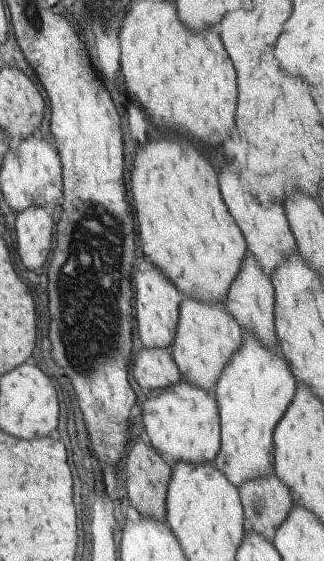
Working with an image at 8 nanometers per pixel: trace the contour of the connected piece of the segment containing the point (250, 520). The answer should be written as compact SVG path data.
M273 473L264 478L242 483L238 487L238 492L244 507L244 533L257 533L272 542L275 532L294 508L288 487Z

